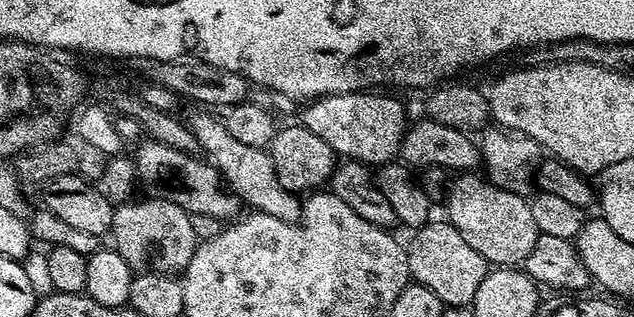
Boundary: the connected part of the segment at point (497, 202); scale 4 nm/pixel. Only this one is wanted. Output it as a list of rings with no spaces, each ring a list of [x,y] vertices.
[[[462,174],[451,183],[445,197],[445,219],[460,232],[460,238],[485,258],[490,266],[522,266],[539,238],[530,200],[496,186],[485,175]]]

